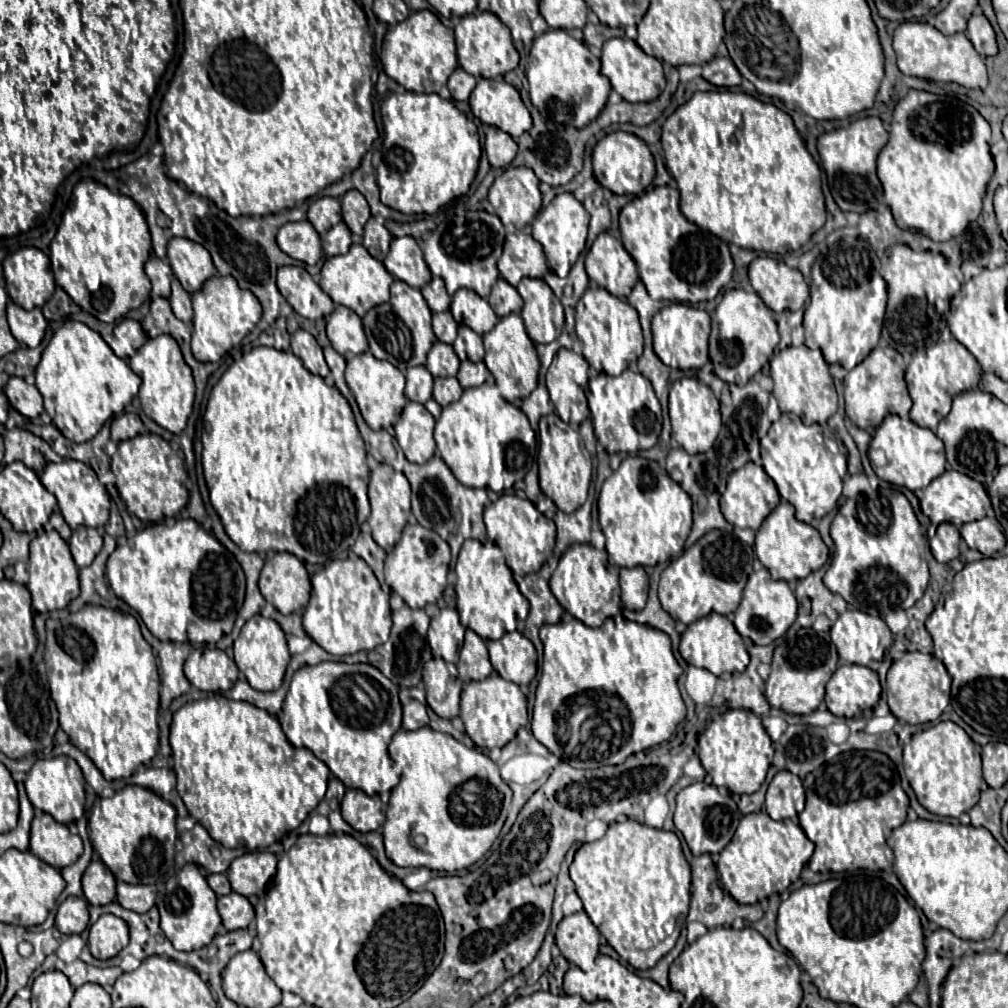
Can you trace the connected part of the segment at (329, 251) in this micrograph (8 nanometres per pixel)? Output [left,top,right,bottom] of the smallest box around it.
[322,222,352,256]

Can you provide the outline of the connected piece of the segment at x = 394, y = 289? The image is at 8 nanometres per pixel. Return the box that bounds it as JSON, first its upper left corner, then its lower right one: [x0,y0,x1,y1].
[362,280,436,372]

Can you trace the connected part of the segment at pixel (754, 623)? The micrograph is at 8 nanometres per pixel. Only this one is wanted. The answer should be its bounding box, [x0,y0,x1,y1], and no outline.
[734,568,798,644]

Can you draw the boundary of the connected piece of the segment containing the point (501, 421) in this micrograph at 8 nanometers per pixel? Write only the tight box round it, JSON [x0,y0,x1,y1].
[434,384,536,494]

